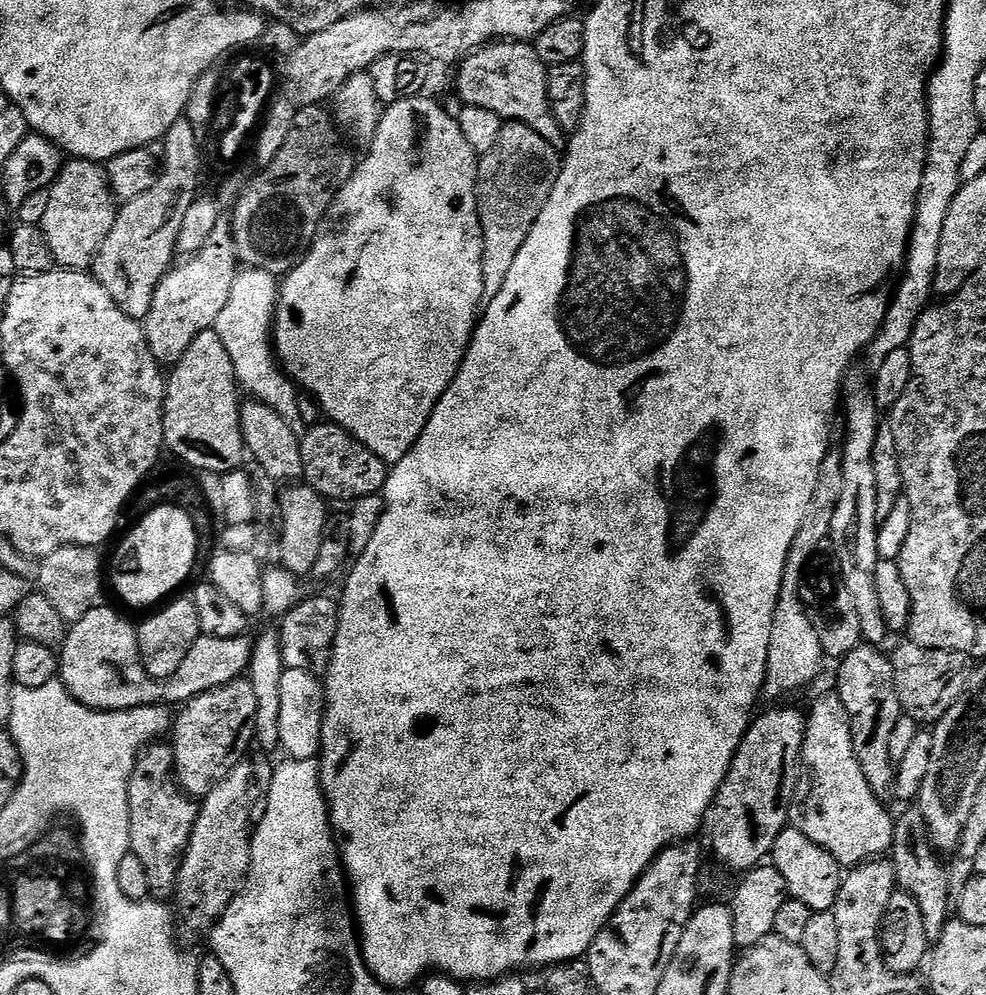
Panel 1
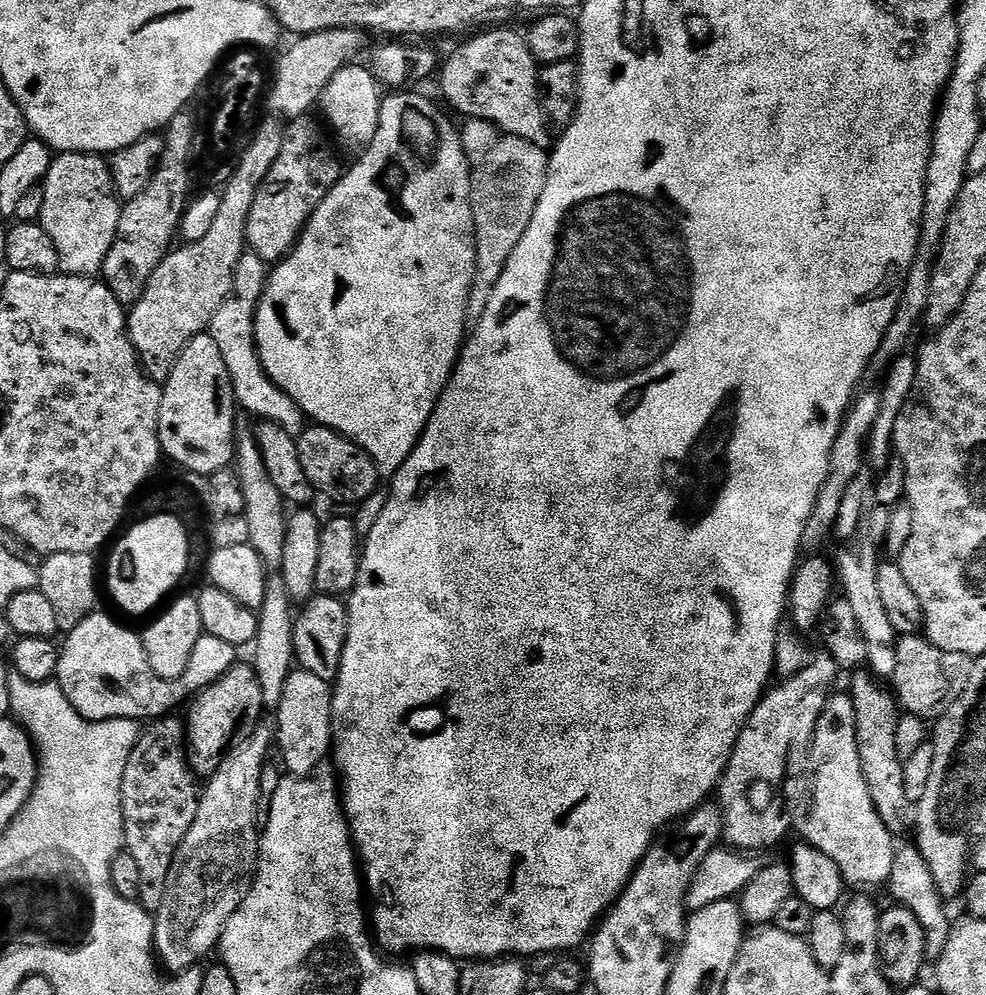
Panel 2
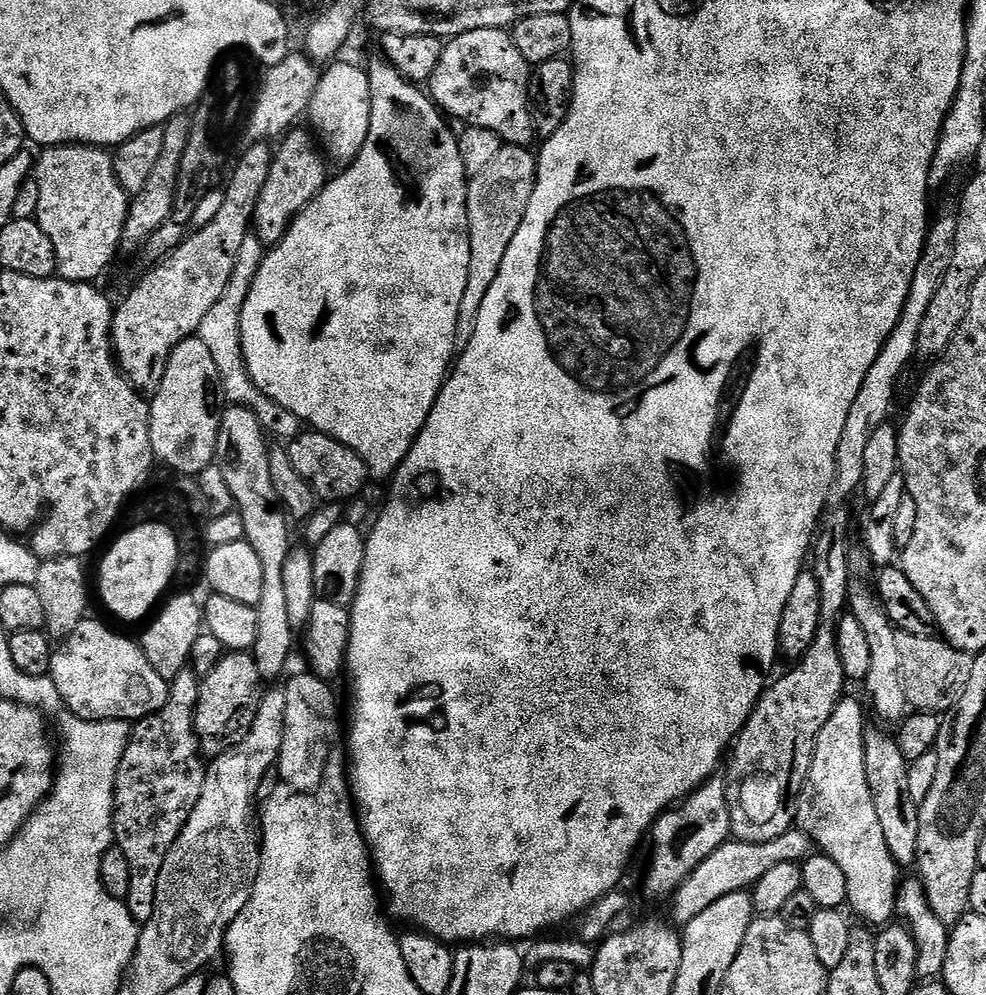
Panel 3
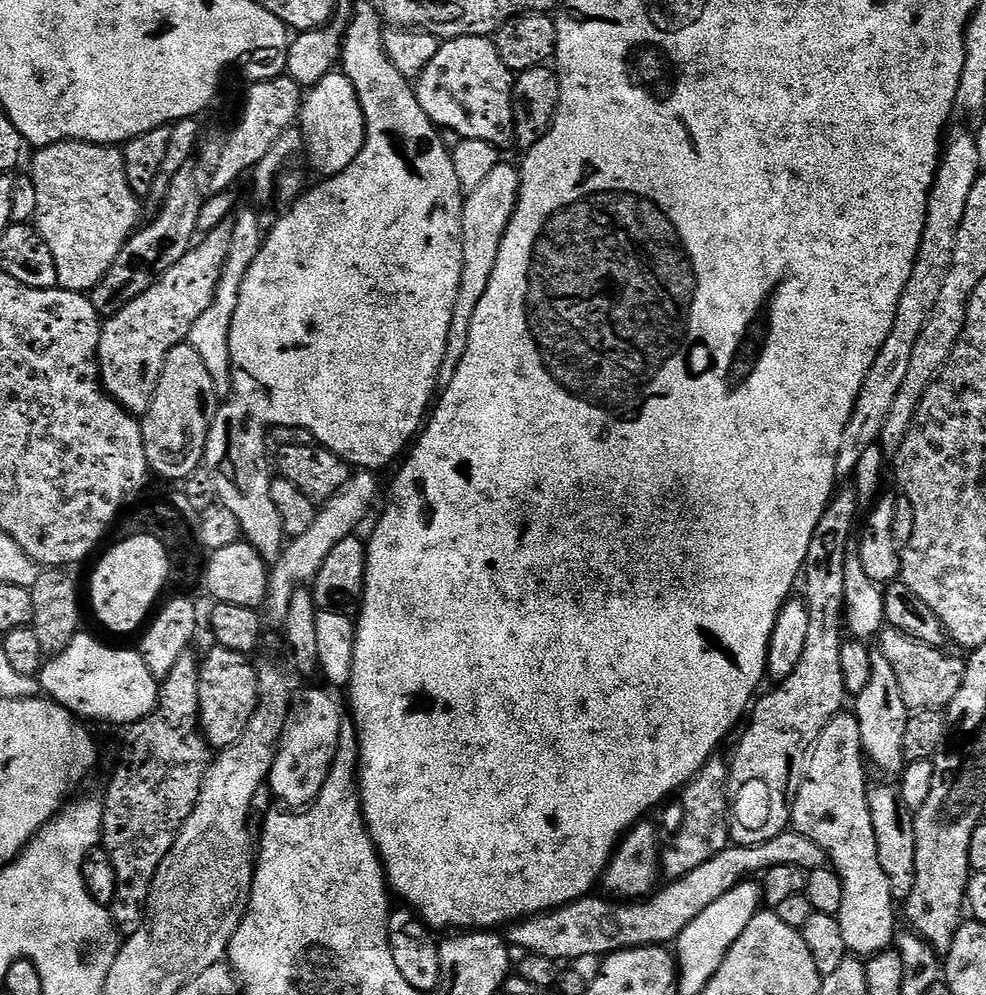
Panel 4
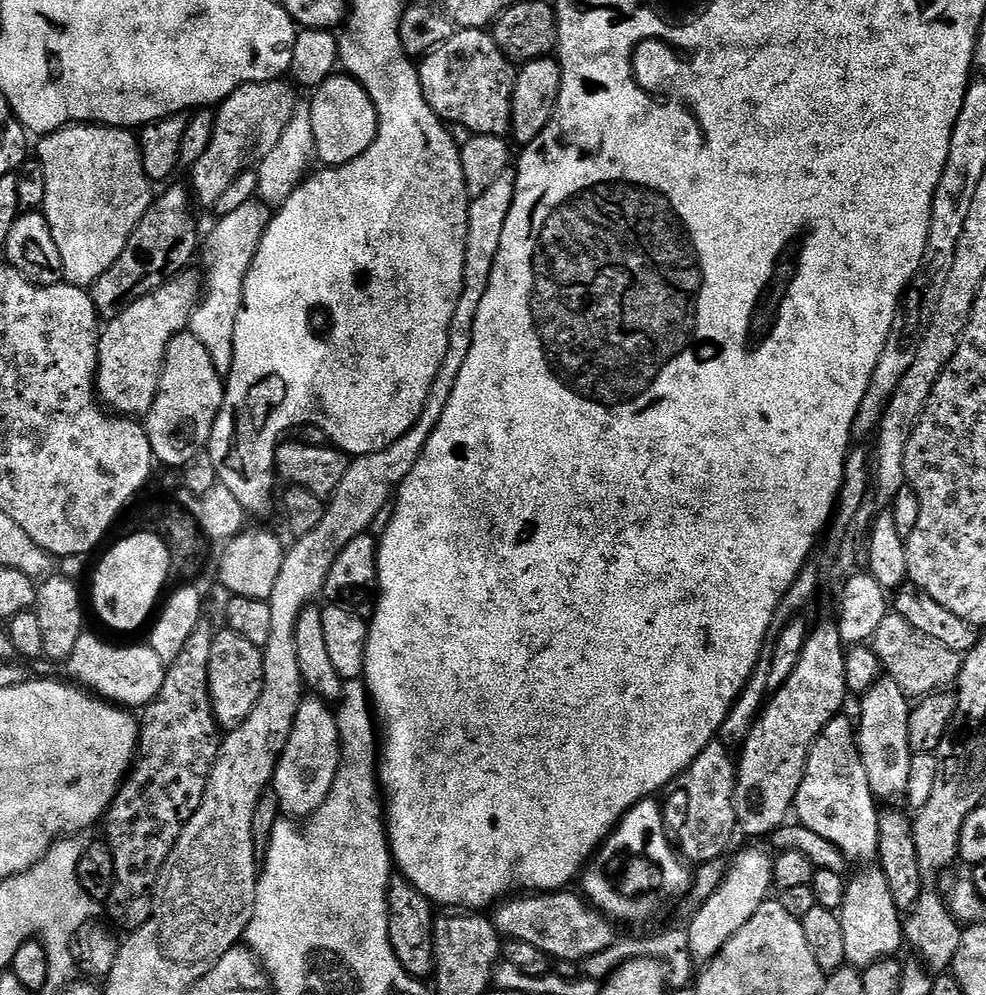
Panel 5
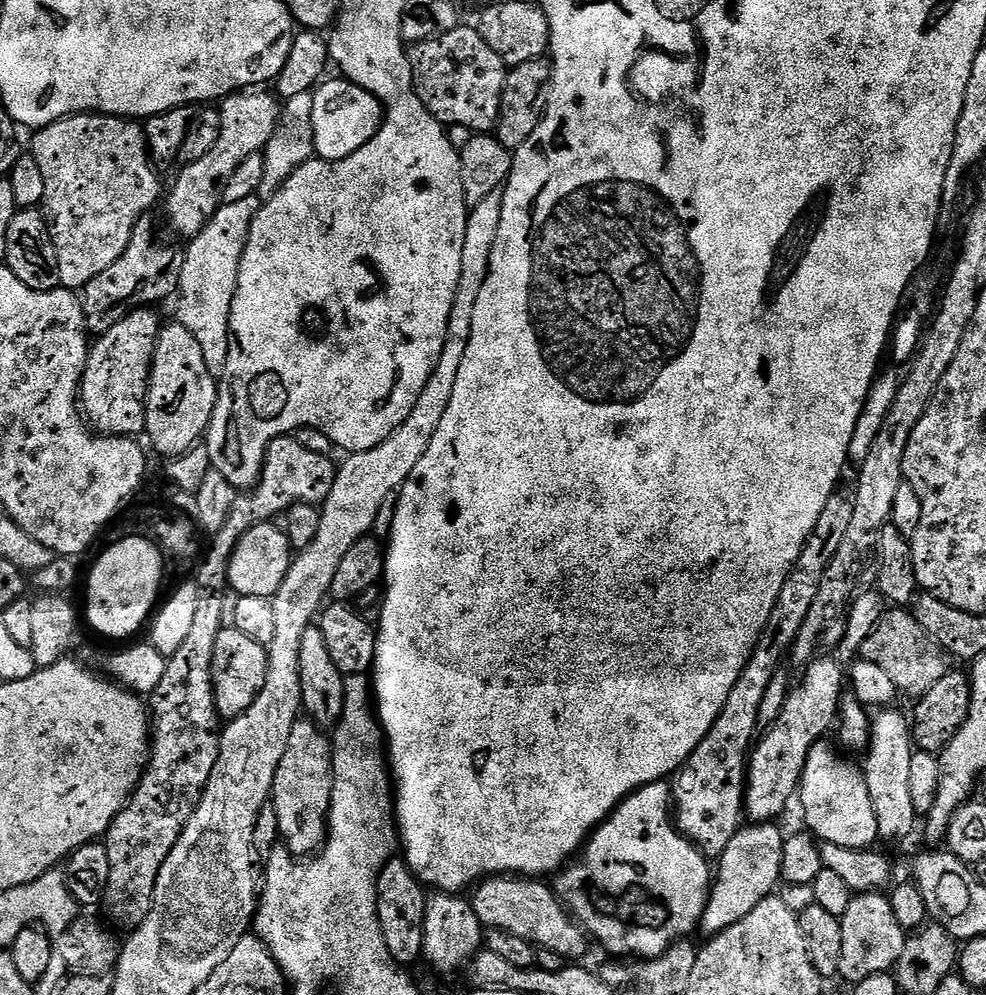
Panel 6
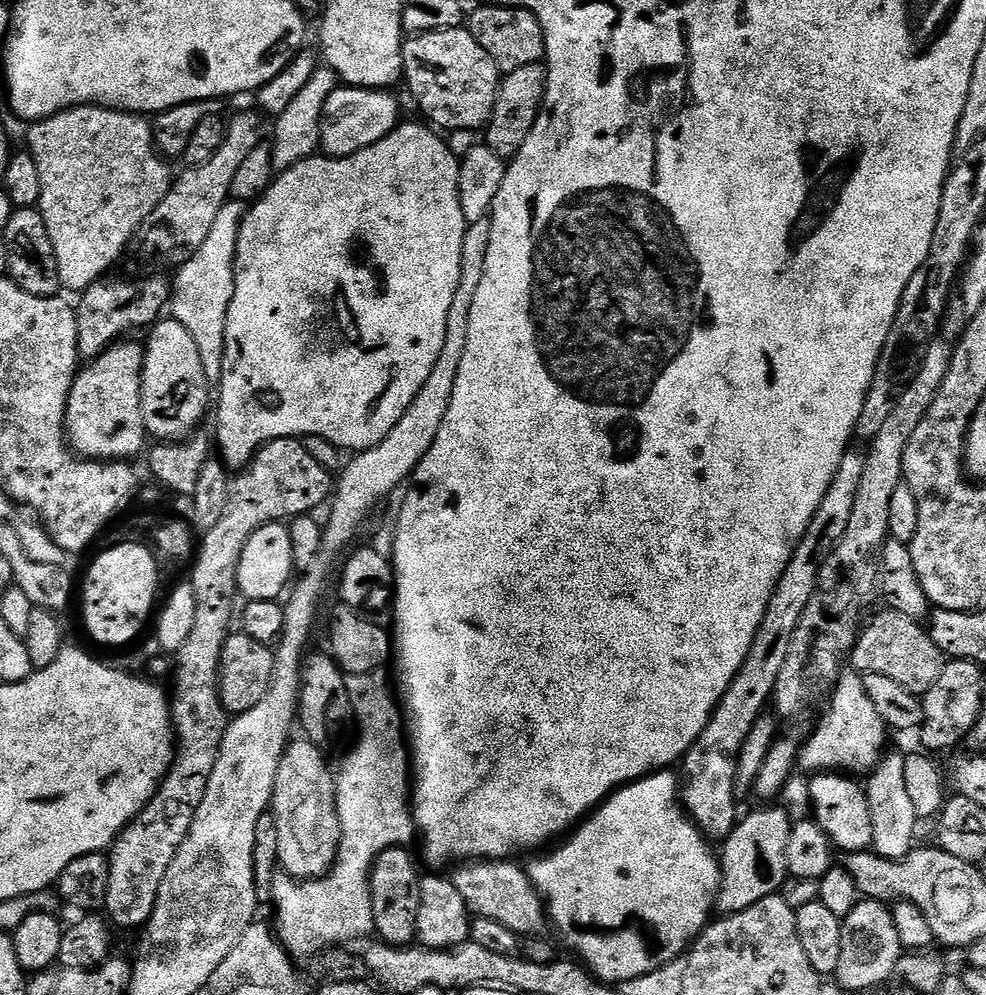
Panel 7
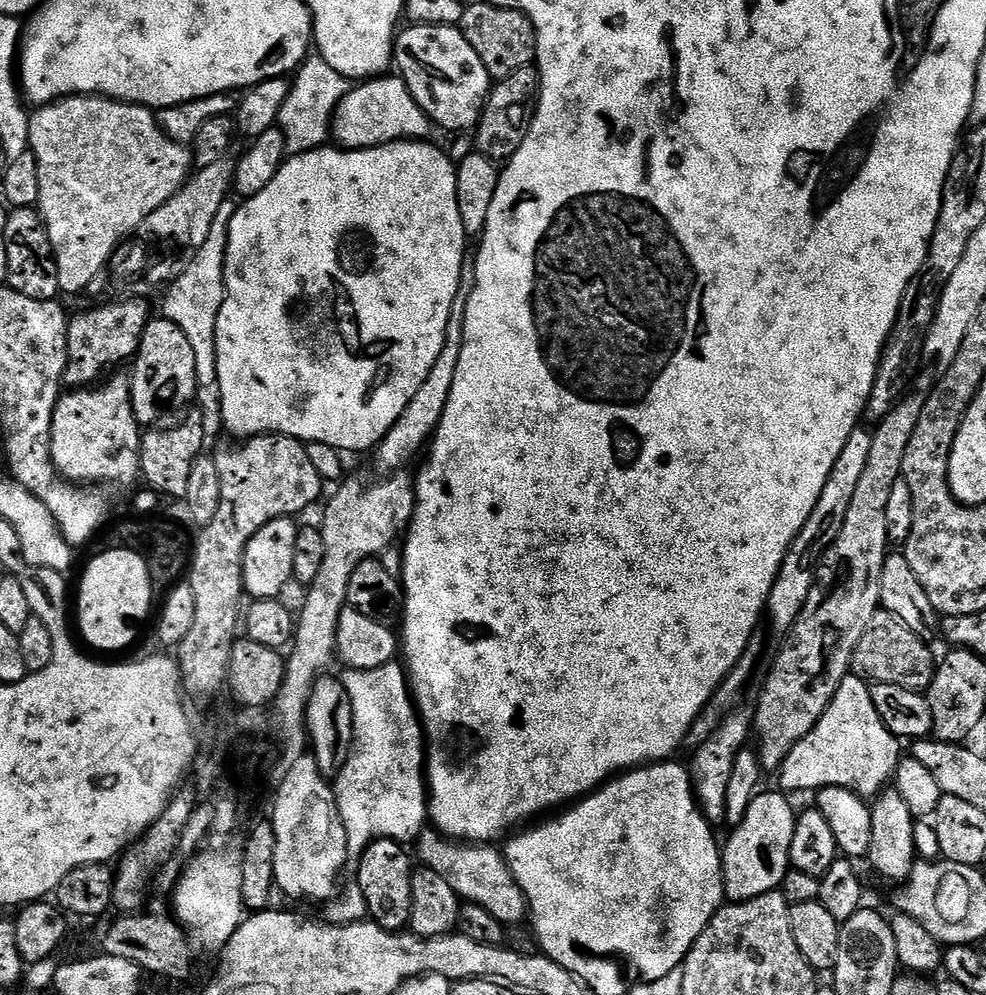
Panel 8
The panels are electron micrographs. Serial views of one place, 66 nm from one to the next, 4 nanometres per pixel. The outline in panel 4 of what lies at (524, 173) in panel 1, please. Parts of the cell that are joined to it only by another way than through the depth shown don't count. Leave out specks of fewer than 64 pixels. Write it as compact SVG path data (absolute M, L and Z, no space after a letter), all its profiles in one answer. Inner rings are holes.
M502 162L490 170L490 174L478 186L478 190L467 193L464 202L464 265L462 266L462 286L458 290L458 302L454 306L454 318L450 322L450 338L446 348L446 358L442 362L440 384L445 385L454 378L454 370L458 370L458 362L462 362L462 354L466 354L466 346L470 342L470 326L474 322L474 310L478 310L478 302L482 302L482 294L486 294L486 286L490 286L490 274L494 274L494 266L498 262L498 250L502 246L502 238L510 226L520 202L522 172L508 162Z

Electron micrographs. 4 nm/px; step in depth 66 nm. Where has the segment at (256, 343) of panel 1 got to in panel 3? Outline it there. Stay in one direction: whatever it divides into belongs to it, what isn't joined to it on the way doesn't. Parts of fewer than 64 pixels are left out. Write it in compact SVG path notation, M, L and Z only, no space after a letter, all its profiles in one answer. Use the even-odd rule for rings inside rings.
M255 234L248 235L246 242L242 242L242 250L238 254L234 274L230 278L222 298L216 303L214 310L210 310L210 314L206 314L206 318L202 318L198 338L202 342L206 342L206 350L210 350L210 358L214 358L214 366L218 366L223 399L229 400L227 402L229 405L247 408L249 412L254 413L261 428L269 437L277 436L280 439L277 441L291 442L297 440L301 434L301 420L290 410L278 406L278 402L274 402L266 394L262 394L262 390L258 390L254 386L254 382L244 365L242 352L240 323L242 322L243 306L265 255L266 248L265 245L261 244L260 237Z

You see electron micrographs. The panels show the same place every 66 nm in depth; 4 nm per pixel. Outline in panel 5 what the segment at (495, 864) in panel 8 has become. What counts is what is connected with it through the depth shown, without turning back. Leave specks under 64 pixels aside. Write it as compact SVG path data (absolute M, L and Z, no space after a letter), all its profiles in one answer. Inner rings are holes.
M572 890L520 894L501 903L495 912L494 923L501 937L509 941L517 940L530 946L538 946L538 950L542 950L556 962L591 961L594 956L606 951L618 939L617 925L603 912L592 907L583 895L575 896Z

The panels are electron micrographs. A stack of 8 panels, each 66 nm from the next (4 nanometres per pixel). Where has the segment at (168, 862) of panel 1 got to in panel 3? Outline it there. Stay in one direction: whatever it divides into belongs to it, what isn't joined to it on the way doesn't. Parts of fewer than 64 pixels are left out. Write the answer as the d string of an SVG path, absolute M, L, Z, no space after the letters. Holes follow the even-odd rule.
M191 667L183 668L169 683L166 706L131 725L128 745L122 754L122 762L116 775L114 810L112 811L112 835L115 847L126 854L130 862L130 890L126 901L136 923L143 926L154 918L154 906L158 894L158 874L162 874L162 862L170 854L170 846L182 834L198 798L202 798L202 786L206 782L206 760L200 750L200 739L196 737L196 707L200 693L201 677Z

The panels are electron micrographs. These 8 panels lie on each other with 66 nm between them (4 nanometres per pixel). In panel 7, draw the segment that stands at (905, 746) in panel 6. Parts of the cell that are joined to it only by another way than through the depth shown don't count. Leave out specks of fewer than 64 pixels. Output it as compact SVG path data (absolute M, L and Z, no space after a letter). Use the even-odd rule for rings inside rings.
M889 751L877 767L871 771L867 780L866 795L870 810L870 822L872 823L871 851L887 860L901 860L914 847L912 839L916 836L916 824L918 825L918 818L914 814L914 805L906 791L904 756L901 753L890 753Z

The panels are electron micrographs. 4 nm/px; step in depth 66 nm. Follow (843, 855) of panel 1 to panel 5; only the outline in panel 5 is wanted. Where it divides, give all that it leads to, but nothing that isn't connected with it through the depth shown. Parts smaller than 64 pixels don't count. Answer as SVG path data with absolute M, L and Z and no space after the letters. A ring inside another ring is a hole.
M835 716L812 743L802 786L796 795L794 816L806 830L814 830L826 842L834 842L849 861L868 864L877 859L880 850L880 812L856 744L857 725L846 717ZM872 866L847 881L844 901L838 909L842 922L842 935L846 941L846 961L857 970L869 968L880 960L887 960L897 955L896 951L905 947L902 913L894 906L890 894L890 882L879 866Z

